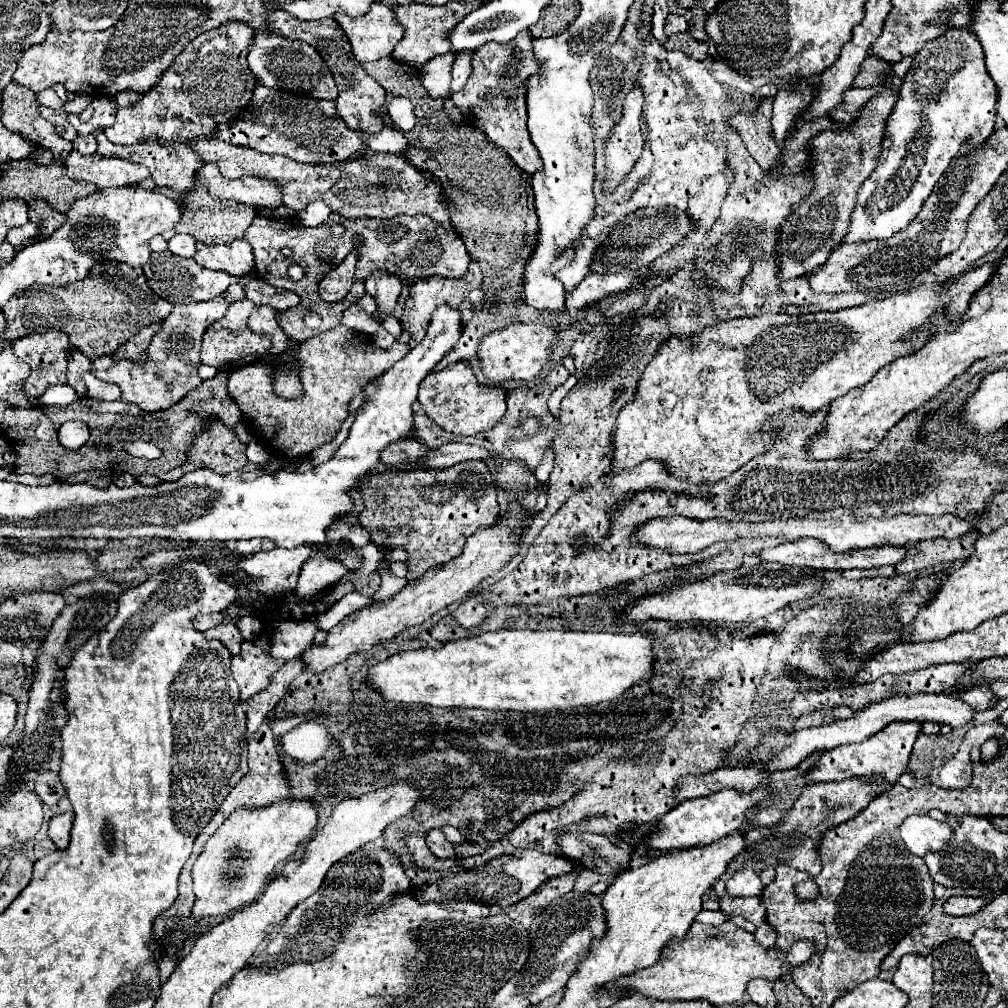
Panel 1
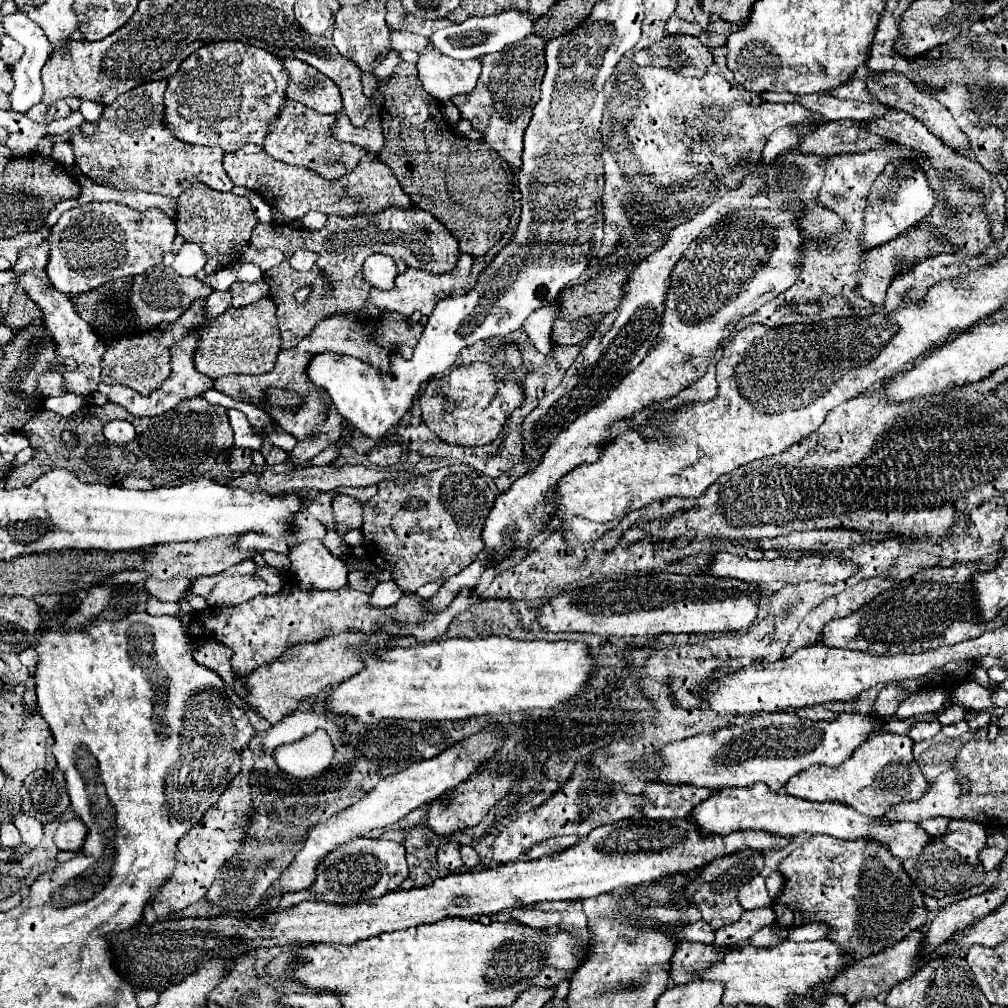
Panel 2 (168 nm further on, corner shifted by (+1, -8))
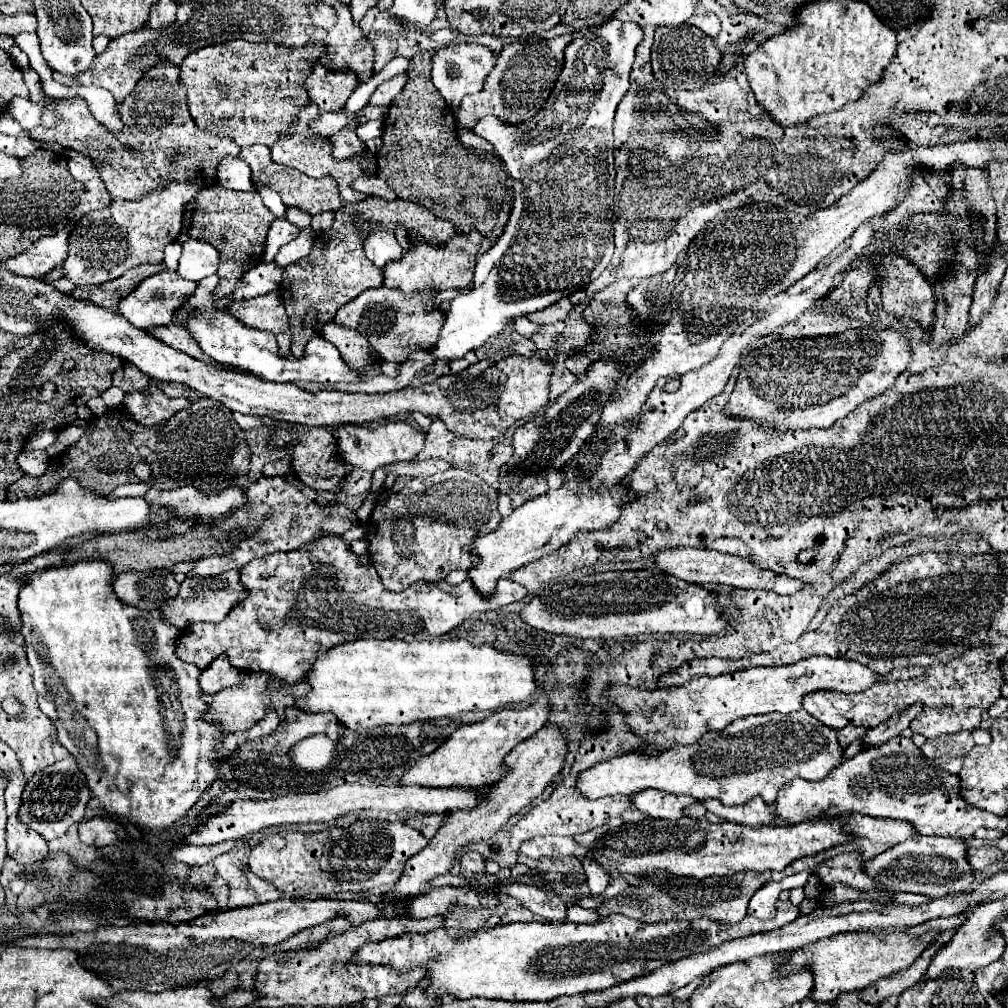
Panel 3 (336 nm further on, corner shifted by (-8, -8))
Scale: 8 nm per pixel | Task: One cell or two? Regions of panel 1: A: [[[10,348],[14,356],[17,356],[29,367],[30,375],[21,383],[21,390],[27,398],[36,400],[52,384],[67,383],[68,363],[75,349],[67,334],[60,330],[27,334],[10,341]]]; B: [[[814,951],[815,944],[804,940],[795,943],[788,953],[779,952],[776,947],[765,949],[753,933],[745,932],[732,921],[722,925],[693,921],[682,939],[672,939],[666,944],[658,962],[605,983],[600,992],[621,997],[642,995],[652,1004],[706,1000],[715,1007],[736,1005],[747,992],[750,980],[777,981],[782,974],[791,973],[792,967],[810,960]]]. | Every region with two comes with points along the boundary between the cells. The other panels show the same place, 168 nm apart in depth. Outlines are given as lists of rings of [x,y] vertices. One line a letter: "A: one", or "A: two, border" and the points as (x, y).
A: one
B: one

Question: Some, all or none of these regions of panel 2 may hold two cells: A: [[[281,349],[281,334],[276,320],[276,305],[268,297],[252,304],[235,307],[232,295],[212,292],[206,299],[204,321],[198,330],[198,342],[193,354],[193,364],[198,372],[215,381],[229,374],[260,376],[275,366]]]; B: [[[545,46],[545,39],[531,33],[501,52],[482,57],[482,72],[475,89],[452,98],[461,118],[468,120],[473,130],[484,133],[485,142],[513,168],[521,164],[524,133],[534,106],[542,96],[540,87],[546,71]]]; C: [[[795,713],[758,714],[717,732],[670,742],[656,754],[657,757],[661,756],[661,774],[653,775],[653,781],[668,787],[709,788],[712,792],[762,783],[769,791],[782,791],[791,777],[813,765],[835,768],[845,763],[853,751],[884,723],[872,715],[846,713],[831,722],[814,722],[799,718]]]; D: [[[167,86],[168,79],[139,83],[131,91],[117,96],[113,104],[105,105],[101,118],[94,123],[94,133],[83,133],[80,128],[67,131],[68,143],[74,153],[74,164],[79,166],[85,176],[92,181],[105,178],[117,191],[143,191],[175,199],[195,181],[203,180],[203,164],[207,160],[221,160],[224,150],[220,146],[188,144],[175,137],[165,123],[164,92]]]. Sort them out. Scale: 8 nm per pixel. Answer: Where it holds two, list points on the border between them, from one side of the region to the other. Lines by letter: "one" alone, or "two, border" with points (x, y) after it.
A: two, border (231, 305), (219, 315), (204, 319)
B: one
C: one
D: one

